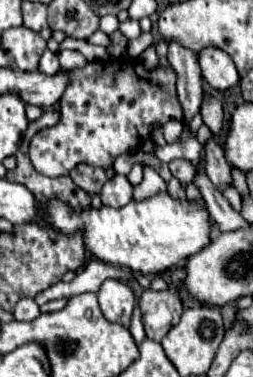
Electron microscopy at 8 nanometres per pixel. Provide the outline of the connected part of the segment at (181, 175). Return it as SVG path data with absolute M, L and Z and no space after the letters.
M178 158L178 160L172 160L172 162L170 162L170 172L172 172L174 178L180 180L180 186L186 188L188 184L194 182L194 178L196 178L196 174L198 174L198 166L192 164L192 162L186 160L186 158Z

